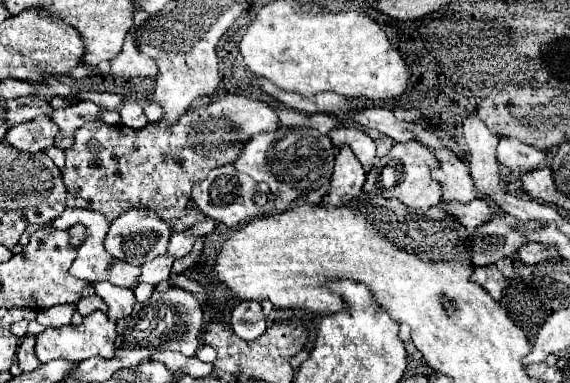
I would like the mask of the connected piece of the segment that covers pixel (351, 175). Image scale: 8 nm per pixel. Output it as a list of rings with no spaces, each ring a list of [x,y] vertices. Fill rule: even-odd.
[[[348,146],[340,148],[332,178],[330,178],[330,190],[322,198],[322,204],[324,206],[328,204],[346,206],[348,202],[358,198],[364,182],[366,182],[366,172],[362,164],[358,162],[358,158],[354,156],[354,152]]]

